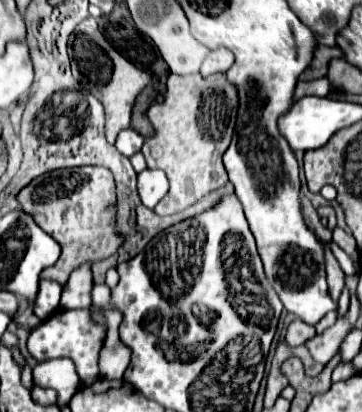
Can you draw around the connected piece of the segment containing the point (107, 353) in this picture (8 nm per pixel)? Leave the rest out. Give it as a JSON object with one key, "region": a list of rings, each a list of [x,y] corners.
{"region":[[[107,310],[104,315],[107,319],[108,334],[98,354],[98,368],[102,378],[119,380],[123,378],[130,363],[131,350],[123,345],[119,336],[118,328],[122,322],[122,313],[119,310]]]}

